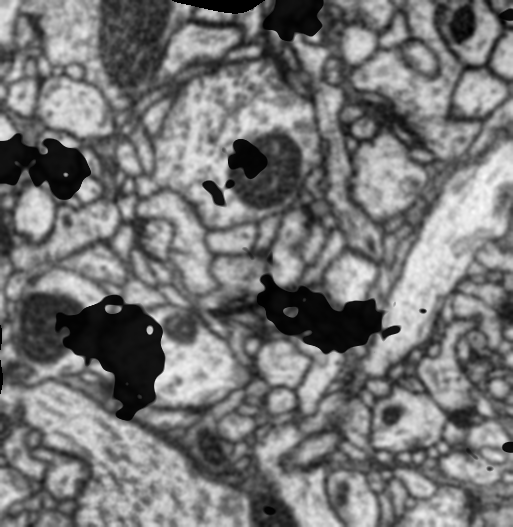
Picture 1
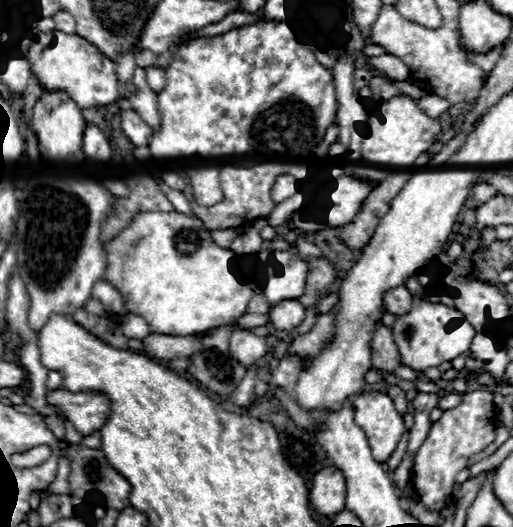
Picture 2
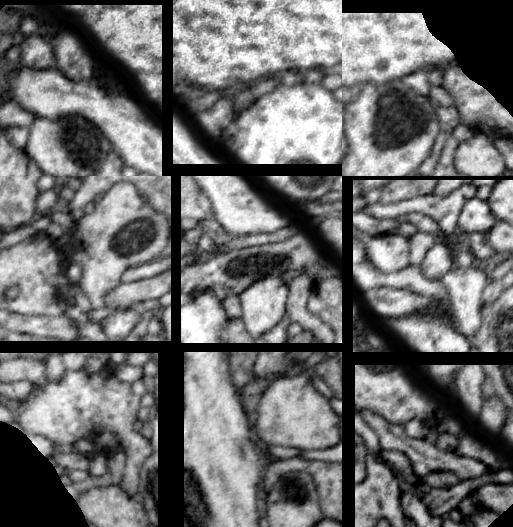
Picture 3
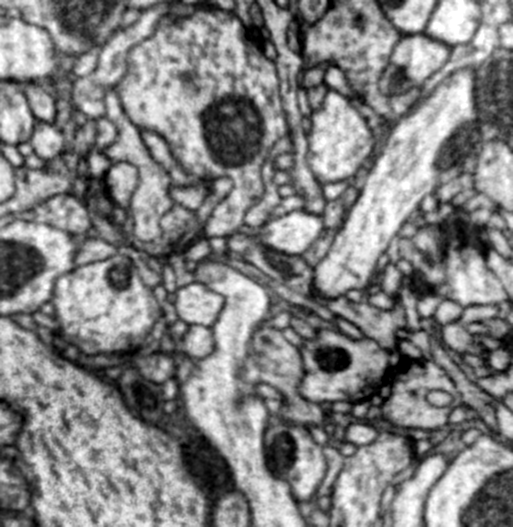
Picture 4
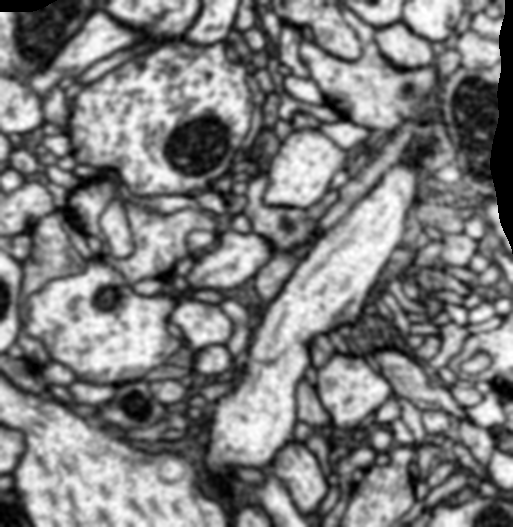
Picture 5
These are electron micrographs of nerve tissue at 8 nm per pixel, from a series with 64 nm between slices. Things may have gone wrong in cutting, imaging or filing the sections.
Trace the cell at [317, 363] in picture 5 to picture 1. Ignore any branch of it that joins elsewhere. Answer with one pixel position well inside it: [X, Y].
[378, 387]

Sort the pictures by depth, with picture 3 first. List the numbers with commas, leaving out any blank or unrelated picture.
3, 4, 1, 2, 5

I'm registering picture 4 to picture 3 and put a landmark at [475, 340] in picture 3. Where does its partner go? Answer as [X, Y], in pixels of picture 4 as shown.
[116, 45]

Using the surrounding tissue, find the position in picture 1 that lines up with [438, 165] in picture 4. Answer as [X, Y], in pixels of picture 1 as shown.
[491, 217]

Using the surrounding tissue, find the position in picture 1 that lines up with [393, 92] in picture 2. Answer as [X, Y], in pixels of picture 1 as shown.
[378, 135]

